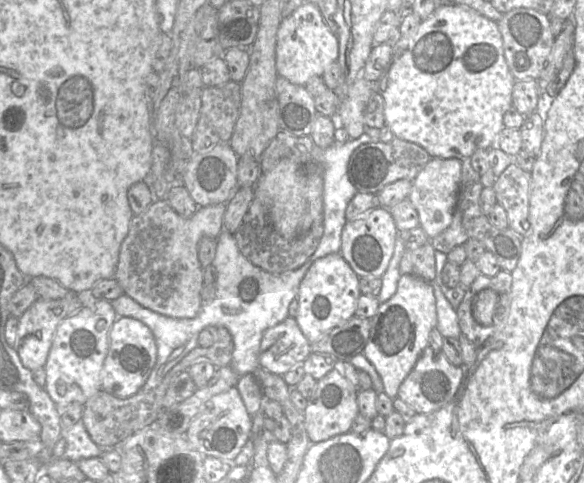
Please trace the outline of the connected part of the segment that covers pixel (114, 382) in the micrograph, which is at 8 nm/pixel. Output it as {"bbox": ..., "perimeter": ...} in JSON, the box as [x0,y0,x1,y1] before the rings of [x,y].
{"bbox":[101,317,157,399],"perimeter":[[[117,317],[109,332],[109,348],[101,372],[101,388],[120,399],[138,393],[157,360],[157,346],[152,331],[131,317]]]}

